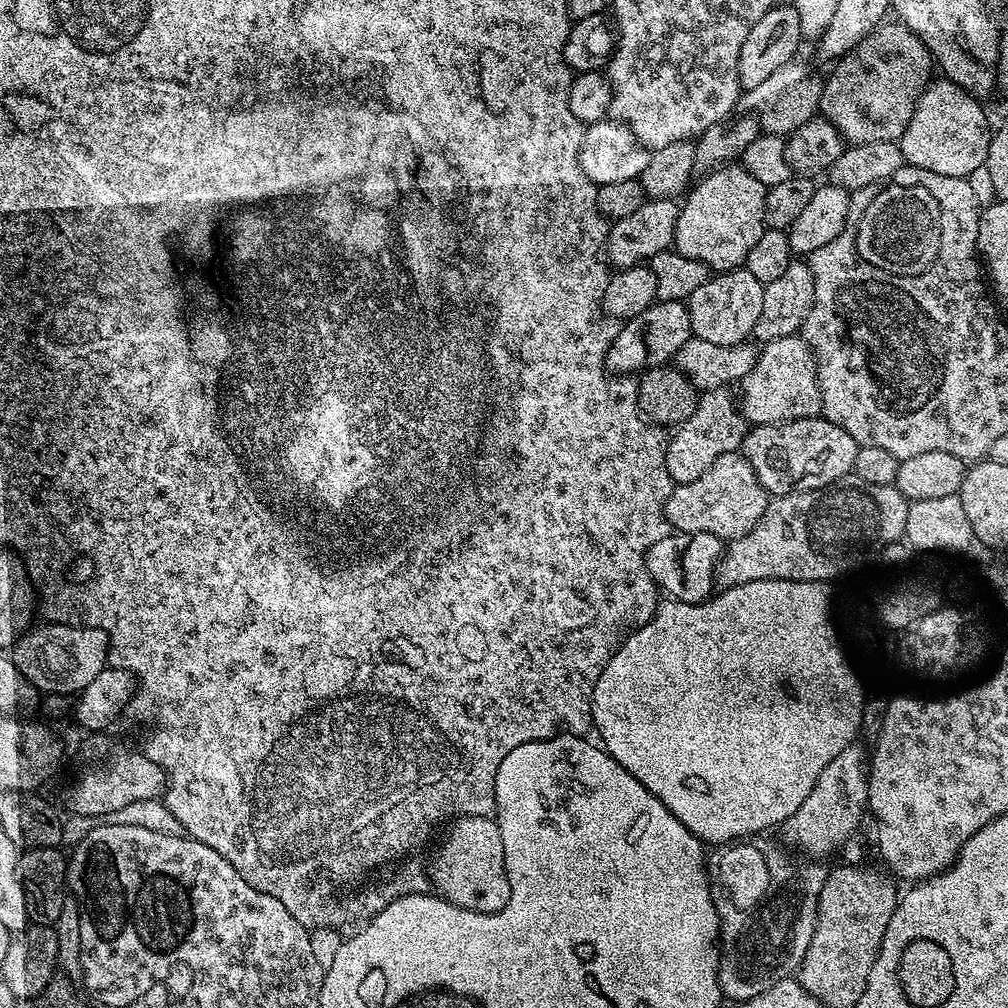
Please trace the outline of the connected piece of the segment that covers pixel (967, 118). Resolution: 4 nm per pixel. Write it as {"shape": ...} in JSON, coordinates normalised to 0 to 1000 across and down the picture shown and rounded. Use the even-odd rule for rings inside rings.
{"shape":[[[929,77],[913,92],[909,108],[891,142],[897,155],[898,164],[906,168],[914,167],[927,173],[963,176],[966,169],[980,162],[980,146],[984,140],[985,128],[980,127],[980,115],[969,96],[963,95],[956,87],[951,87],[939,77]]]}

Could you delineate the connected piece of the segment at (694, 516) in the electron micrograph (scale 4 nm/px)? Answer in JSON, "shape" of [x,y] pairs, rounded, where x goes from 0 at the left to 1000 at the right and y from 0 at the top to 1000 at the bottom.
{"shape":[[[730,448],[711,452],[703,460],[691,476],[680,475],[668,483],[659,500],[659,511],[672,529],[703,528],[715,537],[725,538],[739,532],[756,514],[764,495],[763,485],[754,479],[750,466],[737,451]]]}

